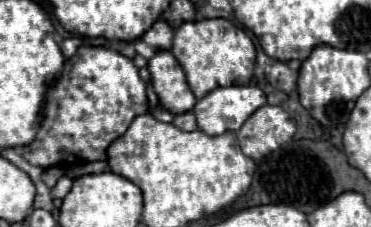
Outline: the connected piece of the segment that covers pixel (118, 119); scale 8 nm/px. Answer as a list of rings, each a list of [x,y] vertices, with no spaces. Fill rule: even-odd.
[[[81,45],[77,53],[65,61],[65,69],[57,85],[47,93],[43,121],[33,143],[25,147],[23,157],[37,167],[61,165],[67,157],[85,161],[105,159],[111,141],[121,137],[137,115],[149,111],[145,83],[135,63],[106,47]]]

